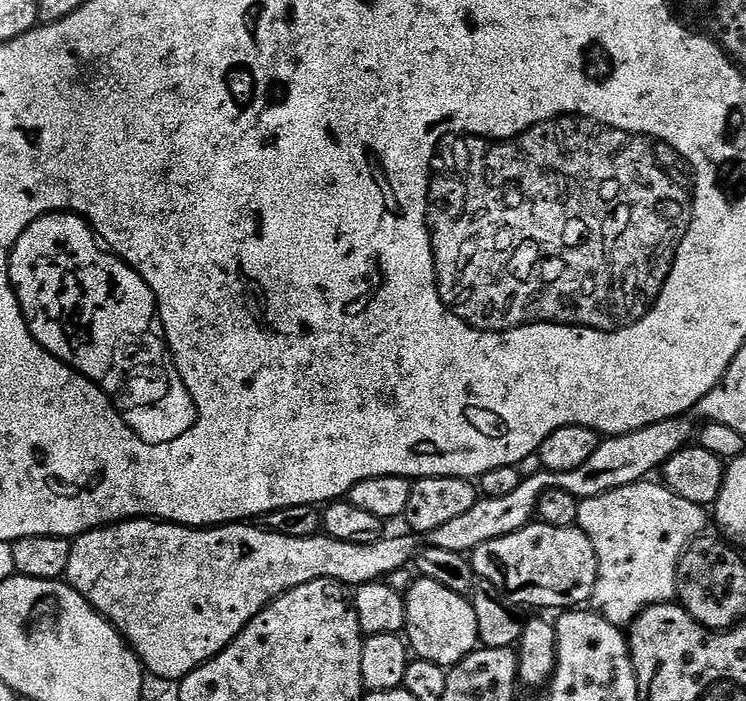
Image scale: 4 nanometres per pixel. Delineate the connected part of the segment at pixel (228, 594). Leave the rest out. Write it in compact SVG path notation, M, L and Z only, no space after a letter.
M141 518L139 520L122 520L118 524L110 524L106 528L95 528L89 532L83 532L72 540L70 550L70 562L66 573L67 583L72 585L94 610L102 615L120 632L124 642L131 646L140 663L149 673L152 672L160 680L173 680L179 682L185 676L189 676L196 668L207 660L212 660L222 649L246 627L249 622L259 614L267 604L272 603L277 596L288 592L291 588L302 586L311 580L338 580L344 577L344 552L352 552L354 545L350 542L333 540L332 537L323 534L307 536L306 538L290 538L277 532L269 532L263 527L257 528L248 522L239 524L221 524L214 528L186 528L183 524L170 524L162 520Z

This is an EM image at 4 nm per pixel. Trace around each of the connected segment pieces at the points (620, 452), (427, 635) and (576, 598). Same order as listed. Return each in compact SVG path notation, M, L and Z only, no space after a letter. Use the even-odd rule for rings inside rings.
M673 418L642 428L639 432L630 432L622 442L608 442L596 451L584 464L584 467L573 472L558 473L550 480L551 487L568 491L574 497L594 496L598 492L609 492L627 484L643 481L647 472L663 469L673 454L680 451L694 436L692 424L688 418ZM620 444L620 445L616 445ZM608 464L608 465L607 465Z
M416 578L406 589L404 610L406 643L419 659L440 664L447 670L476 651L480 638L478 618L474 618L474 606L467 595L455 593L438 581Z
M529 522L517 532L482 543L470 553L475 575L485 584L491 584L509 605L525 604L528 608L556 608L576 610L587 605L592 598L594 582L598 578L598 558L594 554L594 542L575 526L563 528L541 522Z

